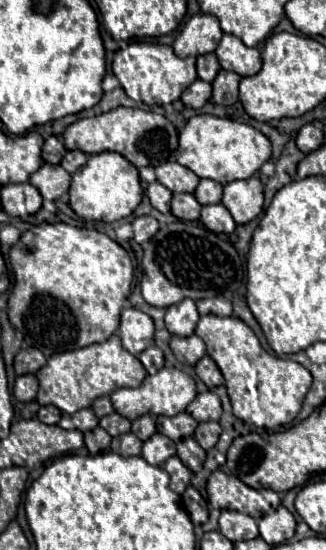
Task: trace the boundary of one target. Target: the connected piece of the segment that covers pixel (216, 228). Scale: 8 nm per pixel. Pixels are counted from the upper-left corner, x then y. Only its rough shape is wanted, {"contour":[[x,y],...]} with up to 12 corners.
{"contour":[[222,204],[202,206],[200,220],[216,234],[232,234],[236,222]]}

